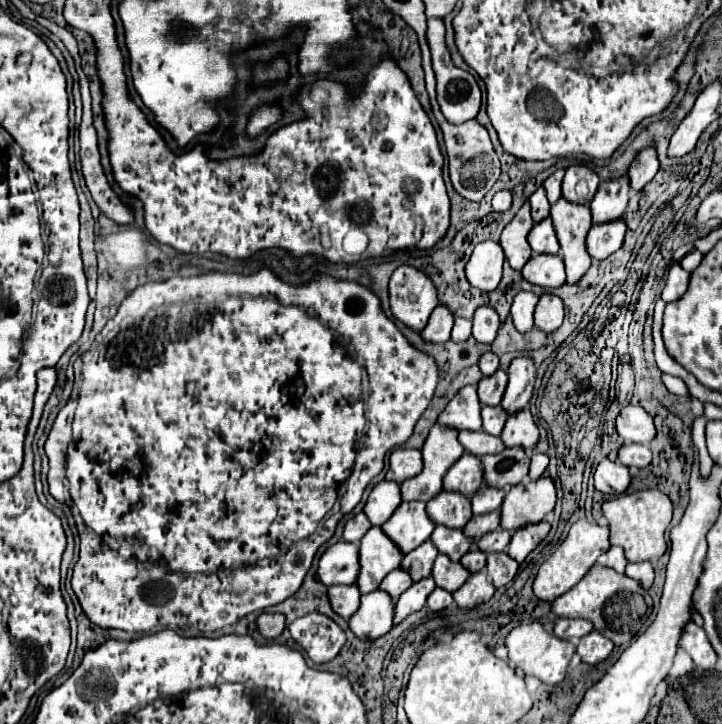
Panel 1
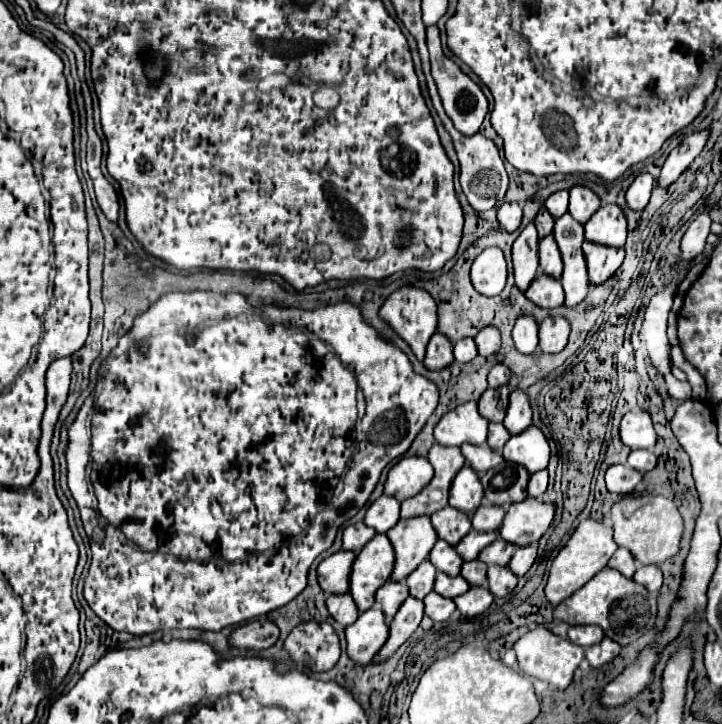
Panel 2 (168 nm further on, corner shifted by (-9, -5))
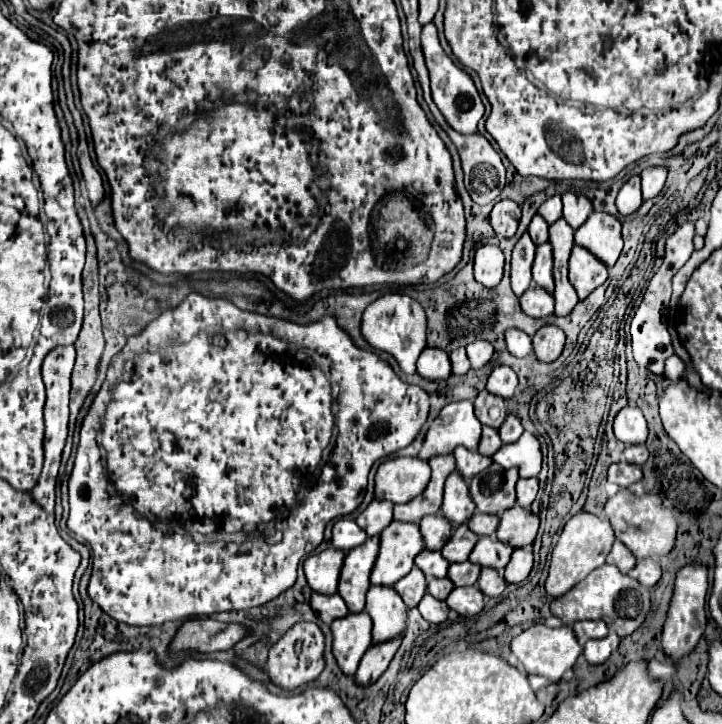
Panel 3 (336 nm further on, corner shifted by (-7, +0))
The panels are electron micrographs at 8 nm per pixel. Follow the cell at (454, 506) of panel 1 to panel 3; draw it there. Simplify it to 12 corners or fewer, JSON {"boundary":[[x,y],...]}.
{"boundary":[[438,515],[420,525],[424,549],[440,551],[452,525]]}

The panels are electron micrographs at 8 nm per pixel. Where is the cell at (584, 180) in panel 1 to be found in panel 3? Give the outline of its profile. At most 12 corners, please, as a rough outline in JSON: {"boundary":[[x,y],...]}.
{"boundary":[[564,193],[562,217],[578,229],[592,213],[592,203],[584,195]]}

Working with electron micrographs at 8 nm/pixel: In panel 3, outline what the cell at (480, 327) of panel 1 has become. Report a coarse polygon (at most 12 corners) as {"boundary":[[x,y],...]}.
{"boundary":[[484,339],[466,347],[472,369],[482,369],[492,359],[494,347]]}

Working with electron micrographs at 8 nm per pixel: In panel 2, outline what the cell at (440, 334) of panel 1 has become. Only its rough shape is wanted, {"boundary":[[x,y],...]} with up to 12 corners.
{"boundary":[[436,332],[426,348],[424,364],[440,370],[454,362],[454,344]]}

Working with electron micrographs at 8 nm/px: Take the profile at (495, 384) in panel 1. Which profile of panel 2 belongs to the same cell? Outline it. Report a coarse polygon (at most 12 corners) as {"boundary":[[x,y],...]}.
{"boundary":[[508,386],[488,388],[478,400],[488,422],[502,422],[508,408]]}

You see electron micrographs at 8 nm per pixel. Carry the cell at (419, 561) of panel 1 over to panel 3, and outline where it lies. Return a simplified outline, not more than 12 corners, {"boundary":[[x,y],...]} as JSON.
{"boundary":[[412,569],[394,589],[408,607],[426,593],[426,577]]}

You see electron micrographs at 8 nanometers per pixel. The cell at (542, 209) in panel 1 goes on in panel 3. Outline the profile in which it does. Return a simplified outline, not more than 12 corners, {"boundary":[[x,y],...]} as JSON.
{"boundary":[[540,215],[532,219],[528,233],[536,245],[548,243],[548,225]]}

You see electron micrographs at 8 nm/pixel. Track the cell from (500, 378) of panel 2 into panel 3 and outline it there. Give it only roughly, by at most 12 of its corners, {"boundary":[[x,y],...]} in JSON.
{"boundary":[[498,365],[488,377],[486,391],[510,399],[518,377],[510,367]]}

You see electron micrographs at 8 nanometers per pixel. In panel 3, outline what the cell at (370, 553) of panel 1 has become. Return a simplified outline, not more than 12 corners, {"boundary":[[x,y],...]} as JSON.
{"boundary":[[380,539],[350,549],[338,593],[350,613],[362,613]]}

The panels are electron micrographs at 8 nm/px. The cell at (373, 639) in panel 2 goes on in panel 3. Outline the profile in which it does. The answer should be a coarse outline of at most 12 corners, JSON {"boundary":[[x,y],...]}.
{"boundary":[[366,613],[332,625],[332,655],[354,675],[372,639]]}

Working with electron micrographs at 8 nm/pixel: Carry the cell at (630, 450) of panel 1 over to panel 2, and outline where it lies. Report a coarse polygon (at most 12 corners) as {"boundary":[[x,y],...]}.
{"boundary":[[630,448],[628,464],[646,474],[656,466],[656,456],[646,448]]}

